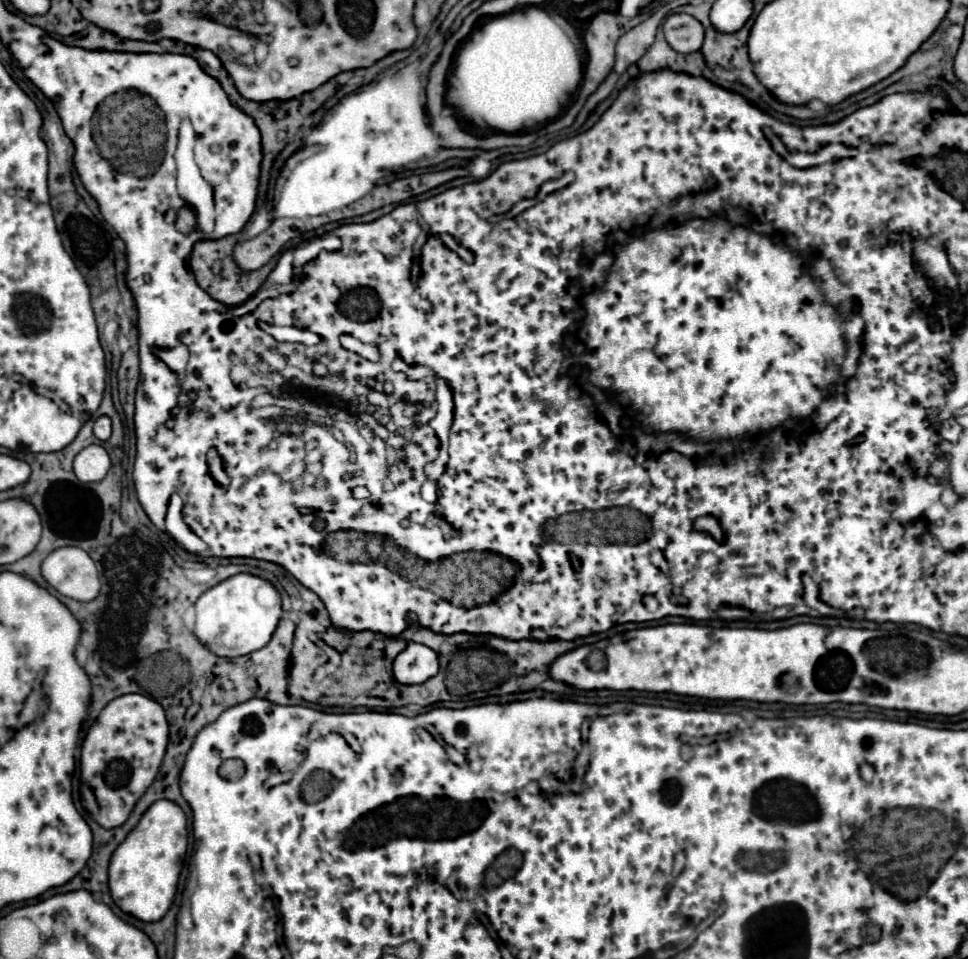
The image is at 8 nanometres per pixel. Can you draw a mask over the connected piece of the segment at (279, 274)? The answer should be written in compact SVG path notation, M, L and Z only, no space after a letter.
M286 251L286 253L278 259L276 267L274 267L272 273L268 275L268 281L270 281L270 283L292 283L292 281L294 281L292 253L290 253L290 251Z

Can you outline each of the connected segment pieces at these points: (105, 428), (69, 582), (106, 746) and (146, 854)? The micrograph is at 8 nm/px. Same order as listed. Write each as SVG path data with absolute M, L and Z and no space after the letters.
M98 417L94 423L94 435L102 441L106 441L110 437L110 419L108 417Z
M62 547L42 561L42 577L60 595L76 601L92 601L100 591L96 565L80 547Z
M132 693L132 695L116 697L114 701L106 705L106 711L100 711L98 719L88 729L80 747L80 777L82 781L88 781L88 785L92 787L98 799L96 823L100 827L114 829L128 819L136 801L142 797L142 793L152 785L154 777L158 775L158 769L166 753L166 743L168 743L168 721L166 721L164 709L146 695Z
M160 799L148 807L138 825L116 847L110 859L110 893L114 903L142 921L158 921L172 905L182 859L188 845L188 829L184 811L168 799Z

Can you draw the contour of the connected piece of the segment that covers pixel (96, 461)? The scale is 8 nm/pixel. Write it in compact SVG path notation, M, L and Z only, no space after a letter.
M100 445L86 447L78 453L78 479L84 483L100 481L110 469L110 457Z

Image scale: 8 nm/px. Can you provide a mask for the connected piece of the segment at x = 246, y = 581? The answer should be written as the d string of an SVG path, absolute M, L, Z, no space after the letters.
M238 573L208 589L196 601L194 609L196 609L194 625L196 639L204 647L208 647L214 655L226 659L248 655L264 647L272 639L272 633L282 617L280 595L272 587L272 583L248 573Z

